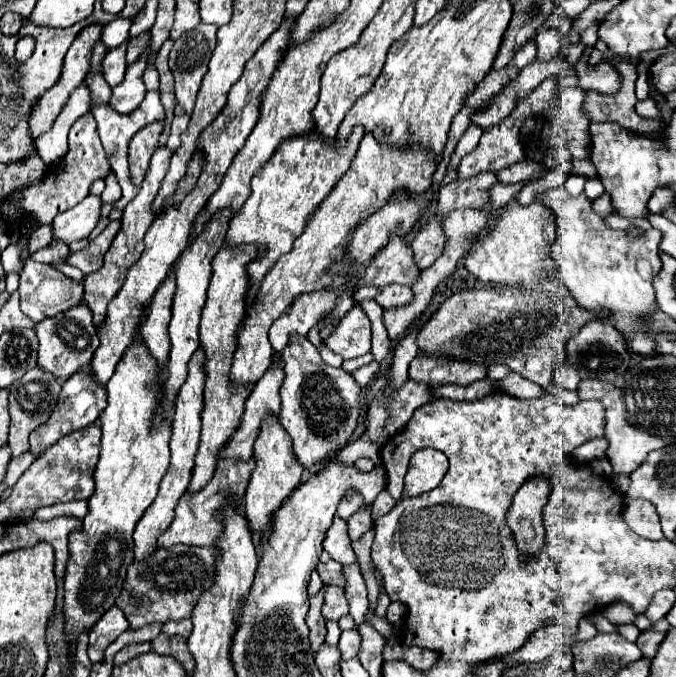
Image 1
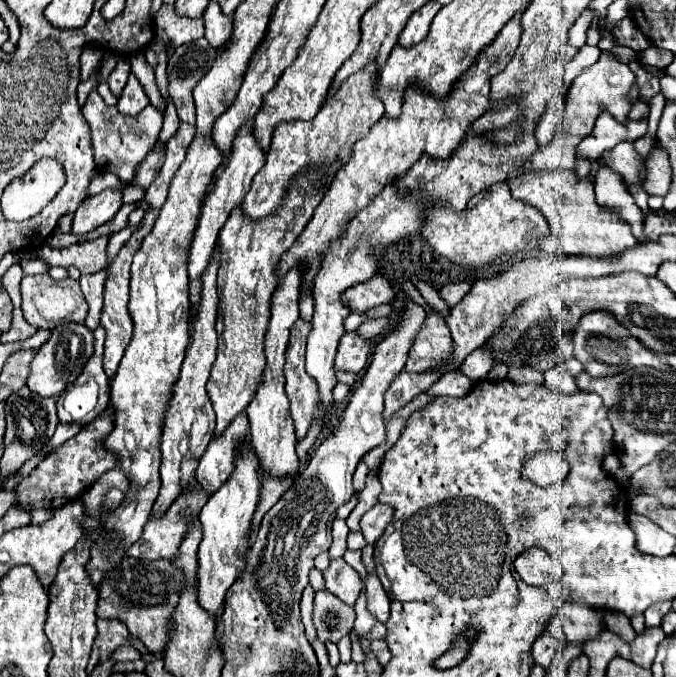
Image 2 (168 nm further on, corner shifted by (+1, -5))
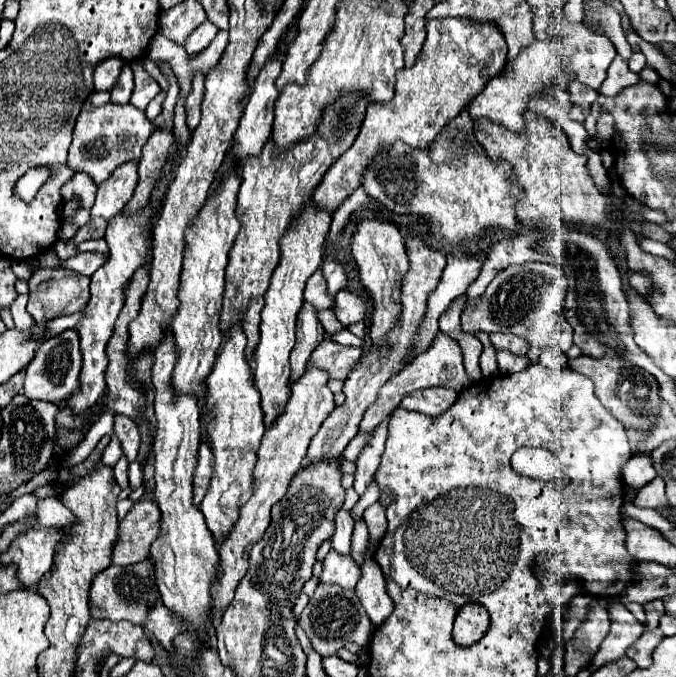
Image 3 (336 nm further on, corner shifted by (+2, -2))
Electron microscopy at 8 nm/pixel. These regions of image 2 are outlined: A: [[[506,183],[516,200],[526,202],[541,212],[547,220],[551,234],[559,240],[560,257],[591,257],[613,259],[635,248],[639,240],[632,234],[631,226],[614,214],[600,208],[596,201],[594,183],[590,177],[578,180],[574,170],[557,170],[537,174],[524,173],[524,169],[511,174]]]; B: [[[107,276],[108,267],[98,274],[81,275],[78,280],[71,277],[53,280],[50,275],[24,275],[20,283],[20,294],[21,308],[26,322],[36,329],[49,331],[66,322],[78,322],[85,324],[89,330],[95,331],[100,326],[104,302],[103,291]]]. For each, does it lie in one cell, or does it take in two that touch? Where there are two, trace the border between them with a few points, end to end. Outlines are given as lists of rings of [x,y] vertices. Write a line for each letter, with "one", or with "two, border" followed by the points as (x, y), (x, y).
A: one
B: two, border (78, 280), (87, 305), (87, 313), (82, 323)

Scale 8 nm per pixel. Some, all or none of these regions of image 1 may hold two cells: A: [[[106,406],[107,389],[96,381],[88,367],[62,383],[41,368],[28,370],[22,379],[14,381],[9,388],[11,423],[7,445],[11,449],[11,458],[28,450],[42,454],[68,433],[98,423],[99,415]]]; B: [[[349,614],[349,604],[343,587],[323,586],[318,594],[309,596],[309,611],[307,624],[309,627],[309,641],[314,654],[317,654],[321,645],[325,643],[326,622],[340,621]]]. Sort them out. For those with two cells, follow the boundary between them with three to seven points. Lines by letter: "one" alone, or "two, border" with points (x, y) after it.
A: two, border (62, 383), (55, 406), (47, 420), (28, 436), (29, 449)
B: two, border (326, 586), (322, 593), (320, 610), (320, 615), (325, 620)

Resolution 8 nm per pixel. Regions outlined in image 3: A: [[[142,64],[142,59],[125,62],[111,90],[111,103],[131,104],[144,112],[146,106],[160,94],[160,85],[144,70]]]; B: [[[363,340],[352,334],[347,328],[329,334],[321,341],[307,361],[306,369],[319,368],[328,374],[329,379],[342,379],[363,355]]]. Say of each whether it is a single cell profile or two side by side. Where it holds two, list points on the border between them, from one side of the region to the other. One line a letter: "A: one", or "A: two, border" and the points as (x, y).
A: two, border (129, 62), (134, 86), (128, 101), (129, 103)
B: two, border (327, 336), (342, 345), (359, 346), (361, 348)

